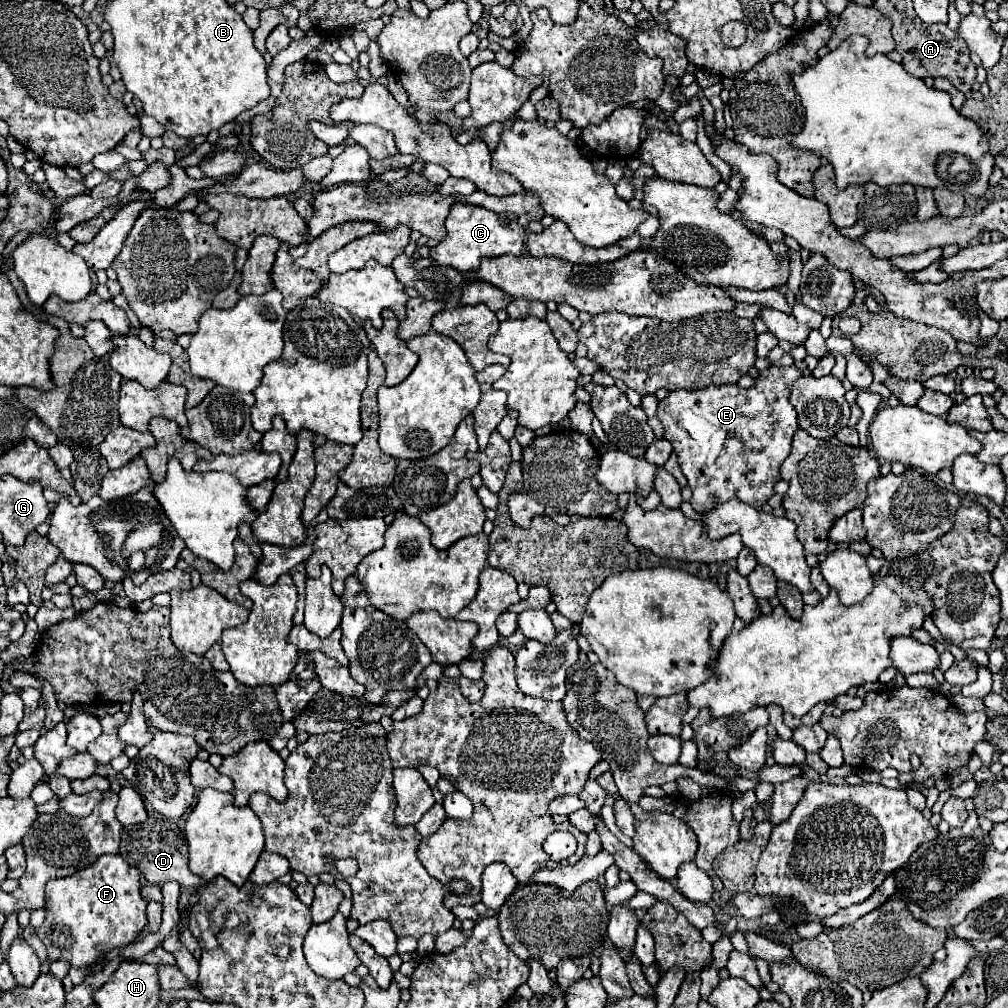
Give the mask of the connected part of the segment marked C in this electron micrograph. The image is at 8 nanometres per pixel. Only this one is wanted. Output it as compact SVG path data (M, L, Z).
M454 202L450 216L446 218L446 236L440 240L438 246L430 250L430 256L444 266L450 266L458 272L474 272L480 266L482 258L514 254L520 256L524 250L526 232L516 222L514 214L496 214L488 208L480 208L474 204Z

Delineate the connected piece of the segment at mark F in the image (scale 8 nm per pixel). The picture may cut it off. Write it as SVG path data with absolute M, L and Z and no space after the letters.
M100 856L92 866L76 872L74 876L50 880L46 886L46 920L38 930L40 940L48 948L48 960L68 960L76 968L96 964L114 948L130 944L146 926L148 902L140 894L140 872L124 862L122 856Z

